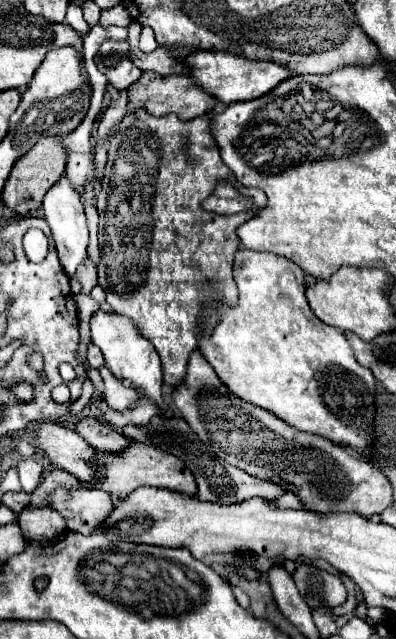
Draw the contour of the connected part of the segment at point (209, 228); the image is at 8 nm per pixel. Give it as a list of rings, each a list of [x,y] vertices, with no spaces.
[[[136,110],[128,112],[116,126],[116,132],[110,140],[102,188],[96,196],[100,214],[98,286],[106,292],[106,302],[110,308],[122,316],[132,318],[140,332],[154,344],[162,358],[164,382],[172,388],[180,386],[186,378],[188,358],[194,350],[198,350],[196,336],[200,326],[206,334],[210,334],[220,320],[216,312],[212,312],[210,318],[202,318],[202,306],[210,298],[220,302],[224,300],[228,306],[236,306],[238,302],[238,290],[232,280],[234,254],[240,248],[236,228],[246,218],[250,218],[252,212],[242,212],[228,218],[202,210],[202,200],[208,198],[218,180],[232,180],[232,184],[236,184],[230,168],[222,162],[220,150],[212,140],[210,116],[182,122],[174,114],[158,118],[144,110]]]

